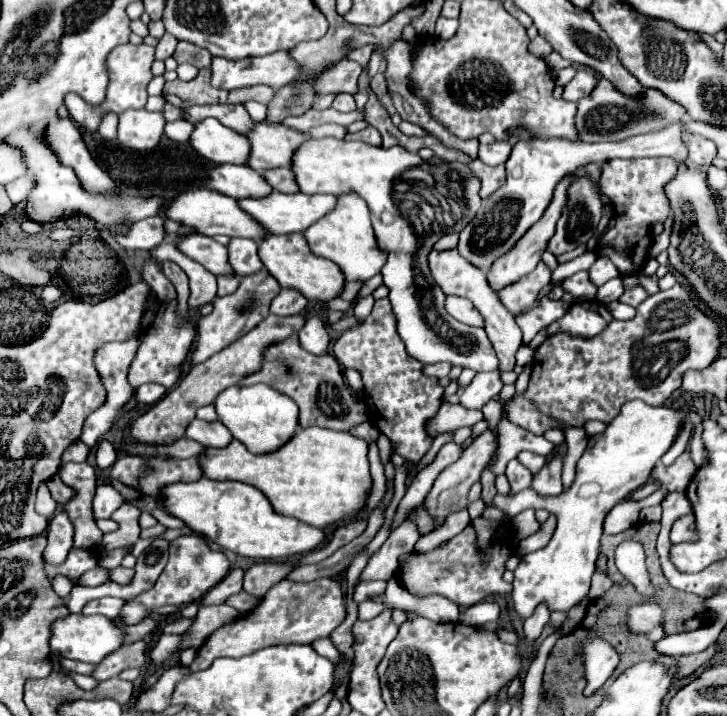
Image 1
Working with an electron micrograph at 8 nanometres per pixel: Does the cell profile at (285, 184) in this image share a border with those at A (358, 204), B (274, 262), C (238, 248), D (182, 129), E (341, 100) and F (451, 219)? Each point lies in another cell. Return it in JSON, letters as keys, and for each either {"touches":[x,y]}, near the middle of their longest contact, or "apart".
{"A":"apart","B":"apart","C":"apart","D":"apart","E":"apart","F":{"touches":[295,178]}}

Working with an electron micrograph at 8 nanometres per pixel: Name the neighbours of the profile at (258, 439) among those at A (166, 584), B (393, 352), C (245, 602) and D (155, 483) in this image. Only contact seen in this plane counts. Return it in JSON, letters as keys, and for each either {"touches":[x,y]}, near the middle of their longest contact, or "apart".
{"A":"apart","B":"apart","C":"apart","D":"apart"}

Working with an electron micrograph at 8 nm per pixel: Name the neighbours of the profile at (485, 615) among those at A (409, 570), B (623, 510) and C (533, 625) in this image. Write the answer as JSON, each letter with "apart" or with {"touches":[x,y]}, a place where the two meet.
{"A":{"touches":[474,603]},"B":"apart","C":"apart"}

